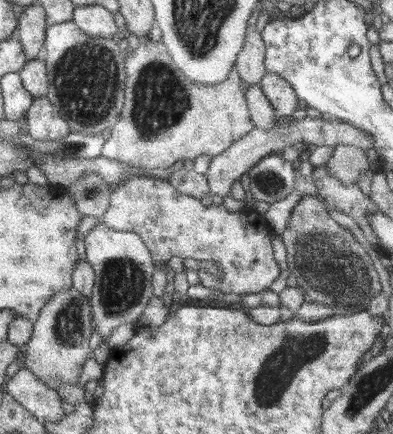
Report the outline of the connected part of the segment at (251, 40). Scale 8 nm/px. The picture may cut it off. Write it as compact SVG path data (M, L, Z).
M248 27L242 50L238 53L235 67L240 78L249 85L259 85L266 70L265 44L261 33Z

